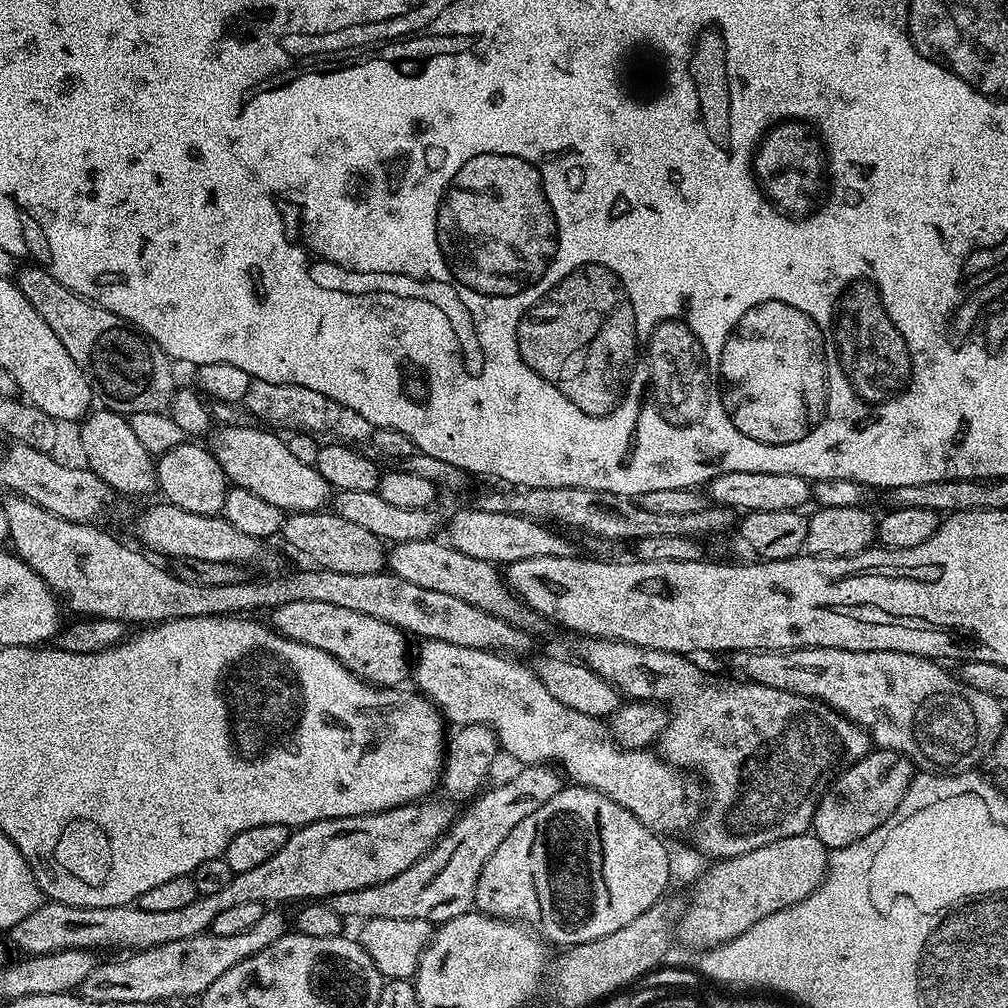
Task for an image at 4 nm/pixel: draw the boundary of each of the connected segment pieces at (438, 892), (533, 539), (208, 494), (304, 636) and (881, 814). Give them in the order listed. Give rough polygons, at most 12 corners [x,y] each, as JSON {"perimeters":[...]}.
{"perimeters":[[[529,764],[481,791],[398,878],[331,897],[341,918],[473,911],[490,854],[561,773]],[[469,506],[447,521],[447,543],[507,566],[573,555],[539,520]],[[185,442],[156,460],[167,503],[219,516],[230,481],[218,458]],[[286,602],[271,627],[365,684],[410,676],[403,628],[331,602]],[[885,748],[825,788],[811,831],[830,850],[898,810],[912,761]]]}

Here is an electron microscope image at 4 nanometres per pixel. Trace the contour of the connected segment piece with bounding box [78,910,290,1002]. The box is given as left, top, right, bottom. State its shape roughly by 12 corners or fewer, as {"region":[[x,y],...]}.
{"region":[[266,910],[250,930],[182,938],[97,963],[90,1002],[199,998],[290,928]]}

